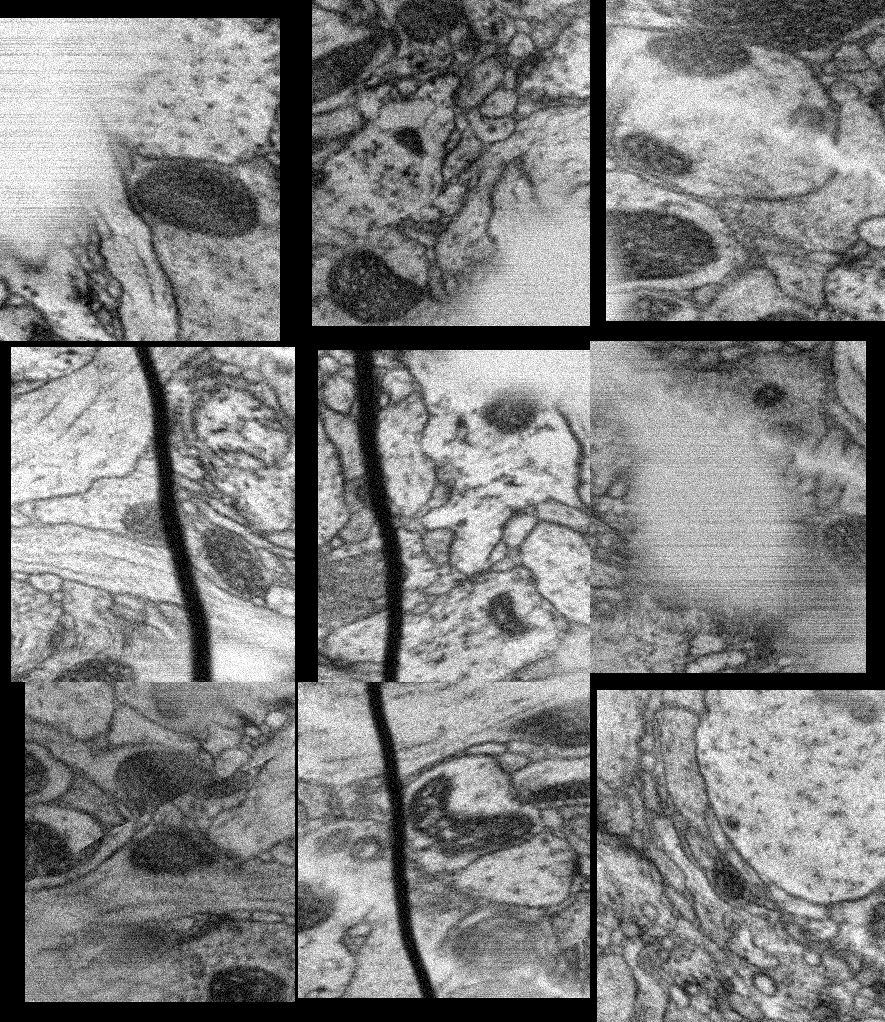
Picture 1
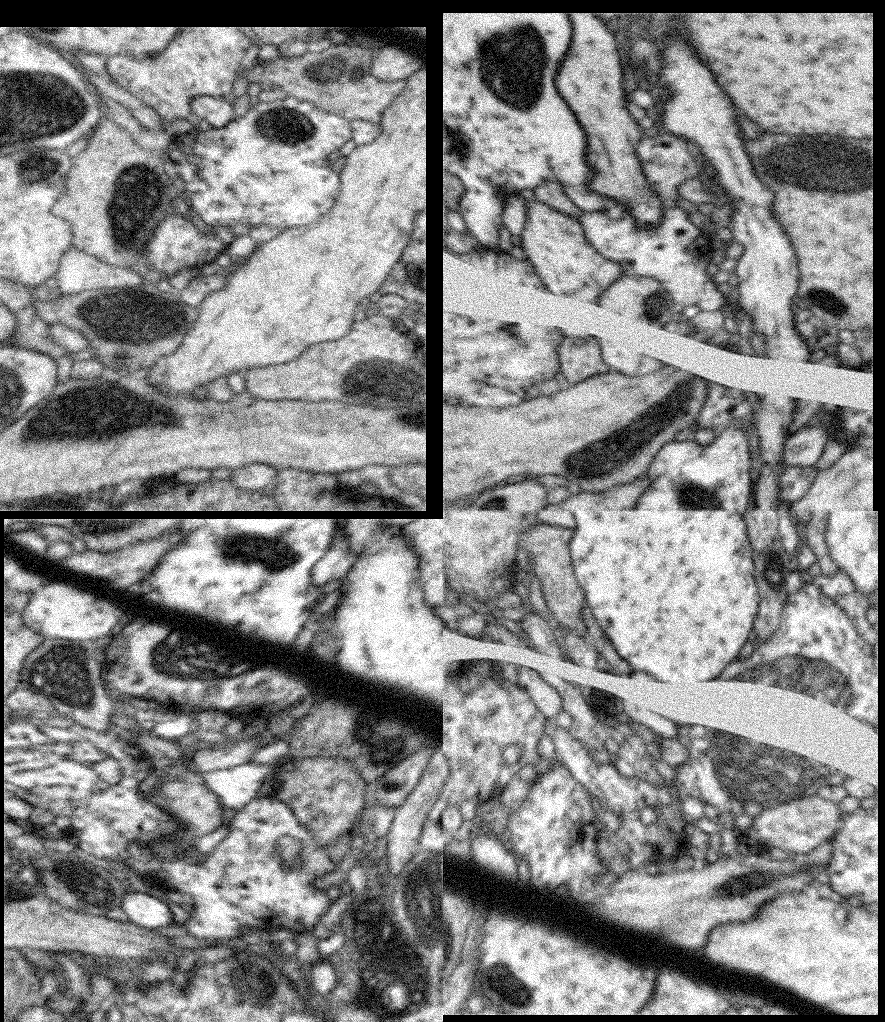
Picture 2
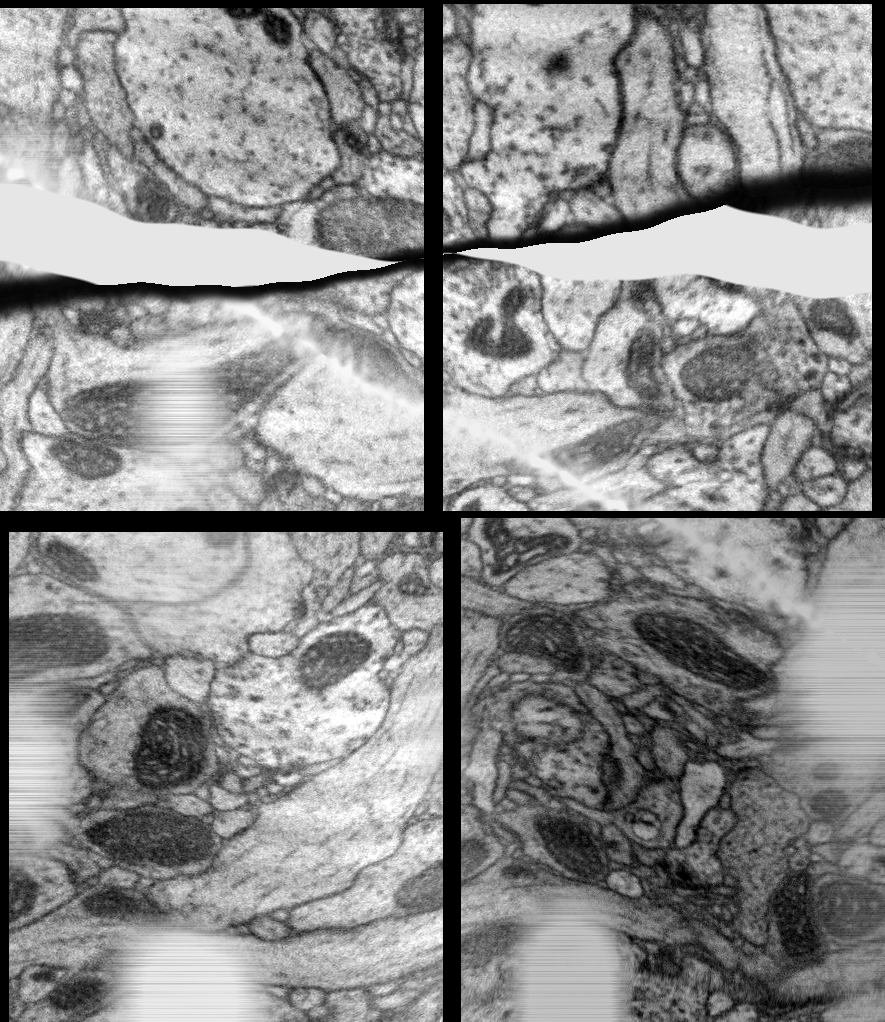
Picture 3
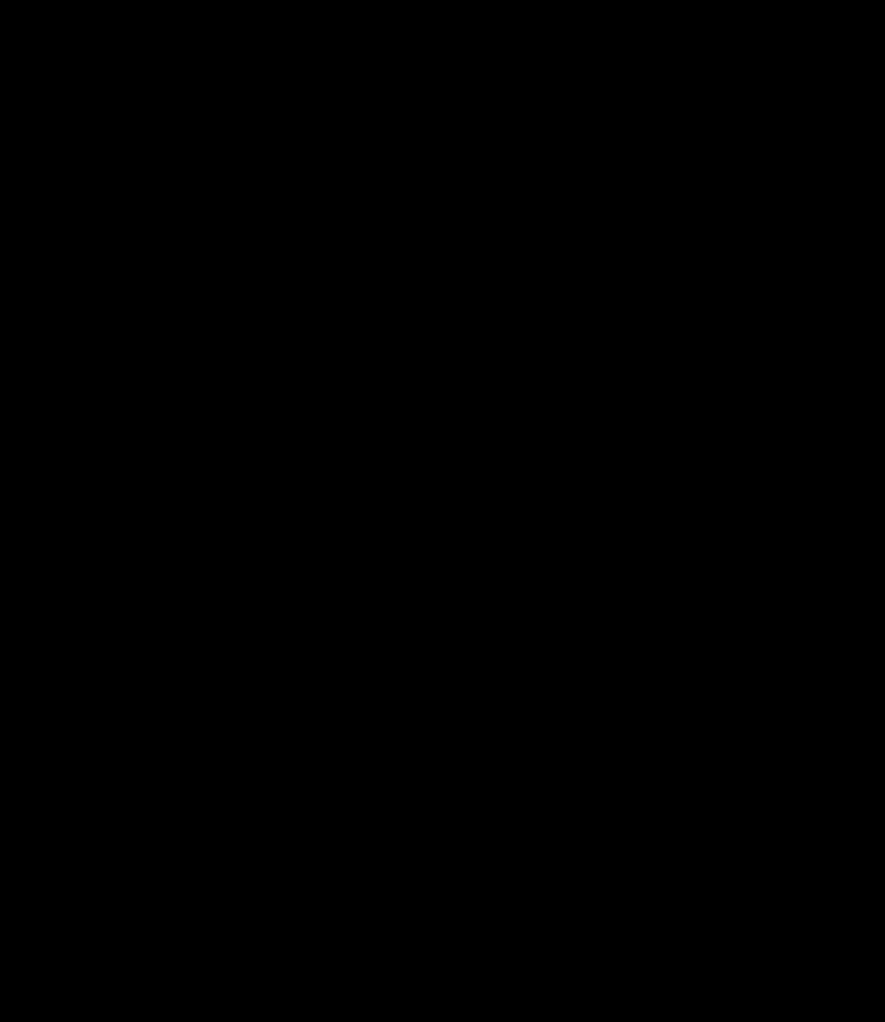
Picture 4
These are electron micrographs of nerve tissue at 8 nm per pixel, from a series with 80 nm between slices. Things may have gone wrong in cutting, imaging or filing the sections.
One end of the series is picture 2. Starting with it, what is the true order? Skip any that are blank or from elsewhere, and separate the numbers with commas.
2, 1, 3

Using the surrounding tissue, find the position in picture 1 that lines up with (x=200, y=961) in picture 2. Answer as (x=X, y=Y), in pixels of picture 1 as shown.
(x=616, y=582)

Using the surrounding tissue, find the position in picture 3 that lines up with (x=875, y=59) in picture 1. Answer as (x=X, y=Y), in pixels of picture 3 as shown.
(x=249, y=450)

